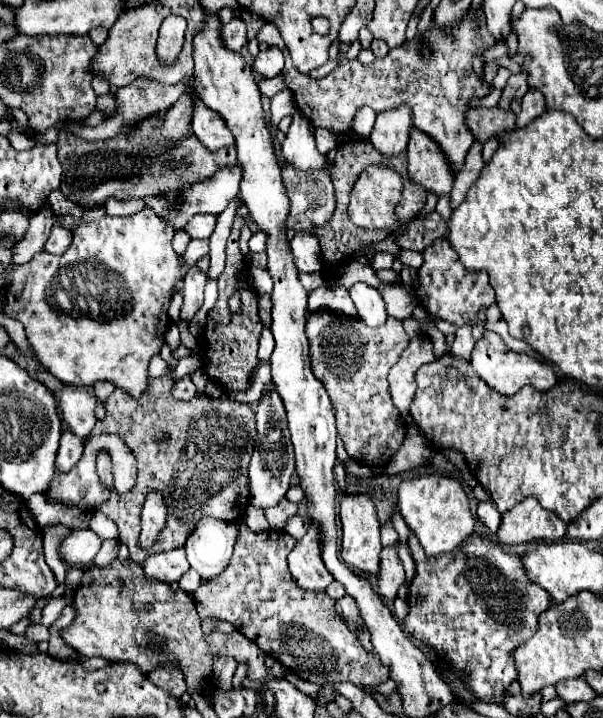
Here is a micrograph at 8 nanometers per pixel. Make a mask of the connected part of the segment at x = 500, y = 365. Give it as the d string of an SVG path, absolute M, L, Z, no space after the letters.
M485 332L483 338L479 342L475 342L475 348L473 348L473 354L471 354L471 364L475 368L475 372L499 394L505 394L505 396L513 396L515 392L519 392L523 386L533 386L541 392L545 390L551 390L555 384L557 384L557 374L553 370L553 366L545 360L537 360L537 358L531 358L529 354L519 354L519 352L513 352L505 346L505 342L501 340L499 334L495 332Z

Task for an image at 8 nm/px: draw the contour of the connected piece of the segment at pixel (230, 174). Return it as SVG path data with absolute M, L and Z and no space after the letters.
M237 160L233 166L227 164L219 172L215 172L211 178L201 180L201 182L193 184L191 188L187 188L183 192L181 202L177 202L175 206L167 204L167 200L163 196L147 196L145 198L145 206L155 210L155 214L159 214L163 220L167 218L173 224L173 228L183 228L193 214L221 214L229 206L229 202L235 196L239 196L239 186L241 186L241 180L243 180L243 172L241 170L243 170L243 166L239 166L239 160Z

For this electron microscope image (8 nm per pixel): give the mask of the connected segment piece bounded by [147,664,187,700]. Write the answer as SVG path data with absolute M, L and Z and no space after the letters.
M165 666L165 668L159 668L159 670L151 670L151 674L147 674L147 678L165 688L173 698L181 698L181 694L187 690L187 684L185 684L185 678L183 678L183 672L179 670L179 666Z

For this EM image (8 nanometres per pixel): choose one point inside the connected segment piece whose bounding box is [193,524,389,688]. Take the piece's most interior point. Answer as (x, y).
(255, 593)

